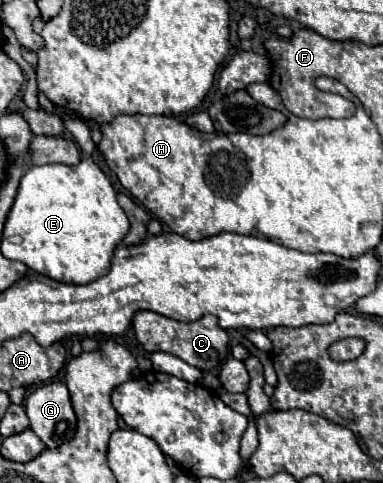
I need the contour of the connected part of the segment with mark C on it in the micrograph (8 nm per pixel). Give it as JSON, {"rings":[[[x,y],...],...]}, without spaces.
{"rings":[[[139,311],[133,317],[133,329],[137,335],[137,341],[145,347],[145,351],[153,353],[153,351],[165,351],[171,355],[177,355],[179,359],[183,359],[185,363],[201,369],[201,371],[211,371],[215,367],[219,367],[221,363],[225,363],[227,359],[227,343],[229,337],[225,333],[225,329],[219,327],[217,319],[213,319],[213,315],[205,315],[193,323],[181,323],[163,315],[157,315],[153,311]]]}

